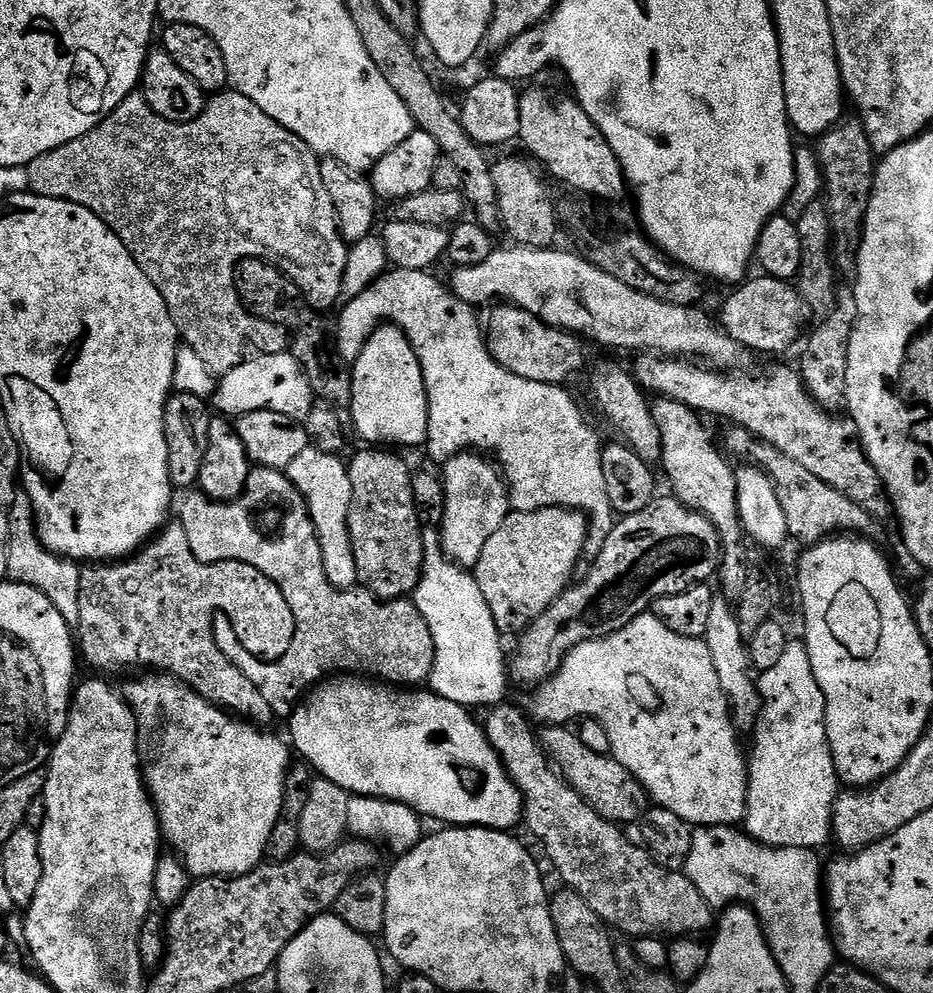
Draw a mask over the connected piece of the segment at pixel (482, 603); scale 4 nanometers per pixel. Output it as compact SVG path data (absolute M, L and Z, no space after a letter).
M428 526L423 532L423 574L419 585L412 595L413 604L424 618L430 628L431 637L435 644L435 664L428 679L431 691L446 698L450 702L458 702L467 708L474 706L497 707L505 694L508 684L508 662L502 648L502 634L497 628L494 616L490 611L482 588L478 586L473 573L453 563L444 553L441 546L440 532L437 527Z

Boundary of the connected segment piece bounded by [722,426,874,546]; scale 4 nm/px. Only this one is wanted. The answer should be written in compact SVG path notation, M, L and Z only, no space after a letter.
M739 426L729 427L728 437L722 440L722 448L729 457L744 460L760 469L770 478L774 490L778 494L778 502L782 502L782 514L786 514L788 535L793 541L811 546L819 544L822 540L835 537L838 530L844 534L868 534L874 527L872 515L858 502L850 502L846 494L834 490L834 486L826 486L822 478L814 478L806 466L798 466L794 458L786 458L772 444L764 440L757 440L752 433Z

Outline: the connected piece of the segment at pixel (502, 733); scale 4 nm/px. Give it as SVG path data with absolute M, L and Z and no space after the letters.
M489 711L488 721L485 719L482 727L488 733L488 740L494 746L494 750L504 761L509 776L524 796L523 823L525 825L528 823L529 830L544 843L553 866L568 883L565 885L582 898L586 898L590 910L594 910L594 914L598 914L601 920L607 922L613 929L616 927L629 932L632 938L661 934L668 938L692 938L697 934L704 934L700 932L706 931L708 927L709 931L714 924L714 916L712 920L714 909L706 902L706 898L702 898L702 894L698 894L694 882L690 882L683 871L663 868L647 847L640 845L639 848L634 841L624 837L623 827L612 824L598 815L568 785L568 781L561 777L546 755L537 733L536 736L532 733L532 728L522 713L512 712L505 720L500 720L498 712Z

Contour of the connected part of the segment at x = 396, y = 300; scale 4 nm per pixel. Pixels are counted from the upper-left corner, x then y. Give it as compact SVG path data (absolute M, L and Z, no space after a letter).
M393 267L391 270L378 277L358 298L347 301L340 312L341 329L354 328L363 334L371 332L382 324L395 324L397 328L402 329L408 335L408 341L416 348L416 357L420 360L420 365L424 371L424 381L428 391L428 439L426 449L439 462L447 462L454 459L462 452L471 452L475 450L480 454L491 454L495 463L498 465L507 485L510 504L517 512L533 512L543 508L570 508L577 512L583 512L590 517L588 526L588 542L586 545L589 553L595 554L600 551L600 547L606 542L614 523L614 513L610 506L610 498L606 494L606 478L602 478L602 440L596 437L594 429L588 425L588 420L584 417L582 409L576 405L576 400L567 391L567 387L558 384L543 384L542 382L530 382L530 378L518 378L518 374L510 374L499 362L494 359L488 349L485 329L482 327L482 320L476 317L477 309L473 305L462 302L453 294L451 287L446 286L440 280L432 277L433 273L428 270L406 270L405 268Z

